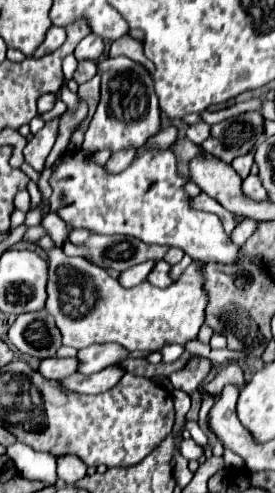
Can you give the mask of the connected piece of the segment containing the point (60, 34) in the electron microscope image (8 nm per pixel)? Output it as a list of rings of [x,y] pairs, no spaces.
[[[52,26],[52,28],[46,32],[46,38],[44,38],[44,42],[40,44],[40,48],[34,52],[34,56],[44,56],[44,54],[50,54],[50,52],[58,50],[64,40],[66,40],[66,30],[60,28],[60,26]]]

